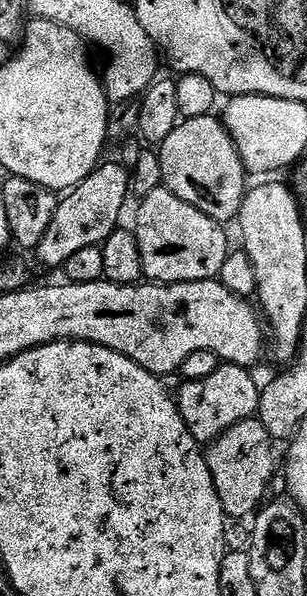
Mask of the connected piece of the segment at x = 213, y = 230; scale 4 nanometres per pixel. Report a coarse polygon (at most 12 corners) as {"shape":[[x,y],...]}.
{"shape":[[160,188],[138,203],[143,278],[218,279],[227,234]]}

